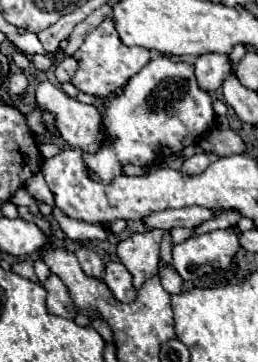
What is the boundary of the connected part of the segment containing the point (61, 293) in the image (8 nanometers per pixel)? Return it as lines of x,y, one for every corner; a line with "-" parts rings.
52,274
42,286
44,286
46,292
48,292
46,304
48,304
48,312
50,312
50,314
64,316
64,318
74,318
74,316
76,316
72,298
70,298
70,294
68,294
68,288
64,286
64,282
62,282
56,274

